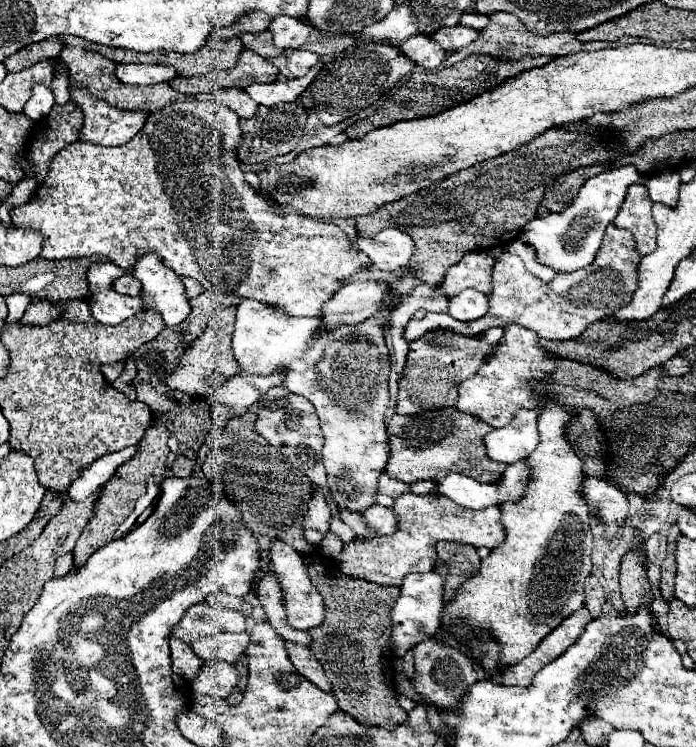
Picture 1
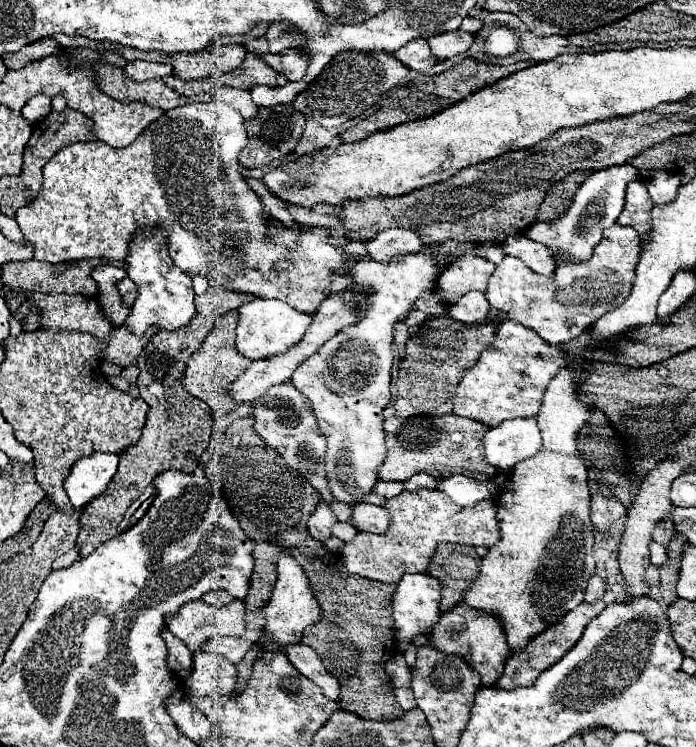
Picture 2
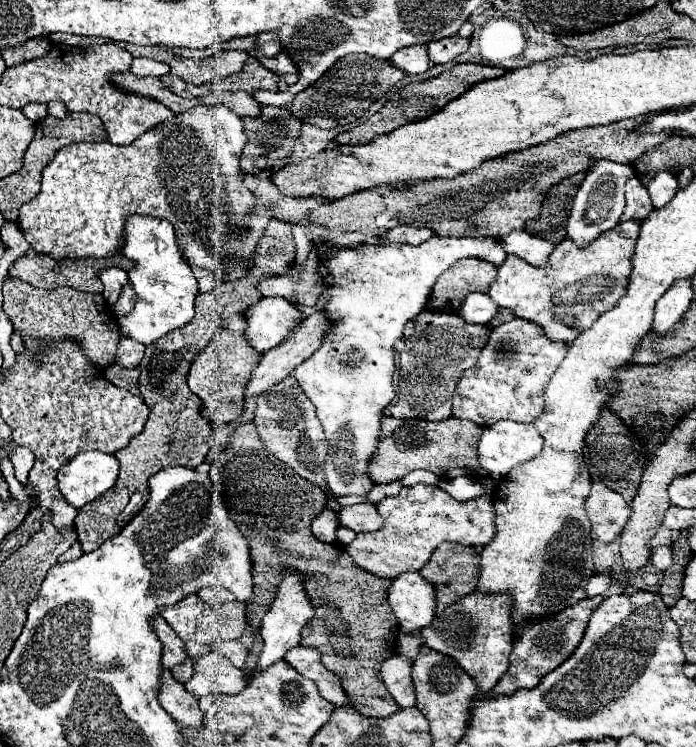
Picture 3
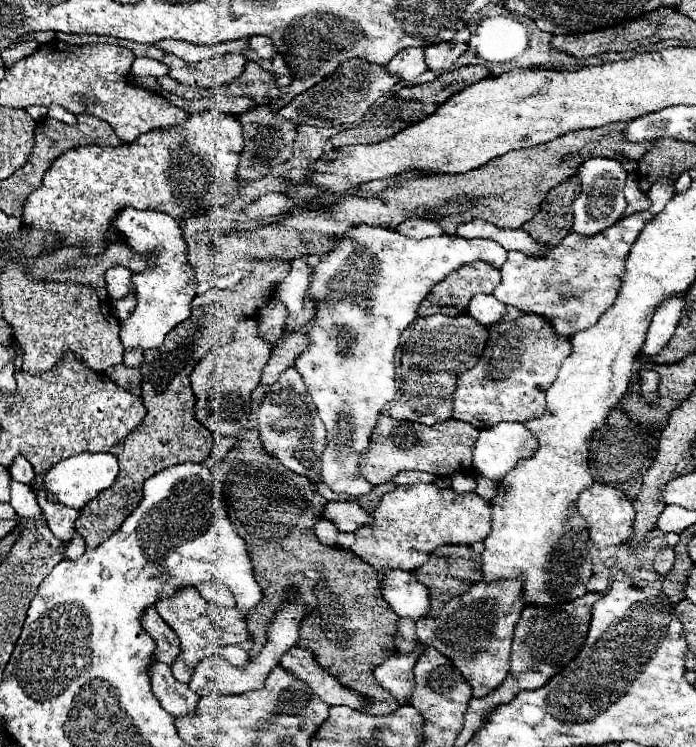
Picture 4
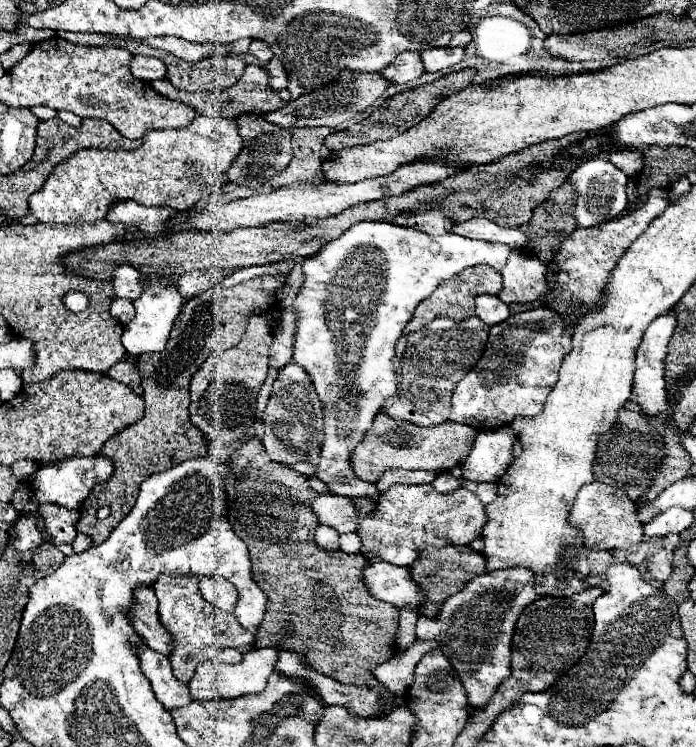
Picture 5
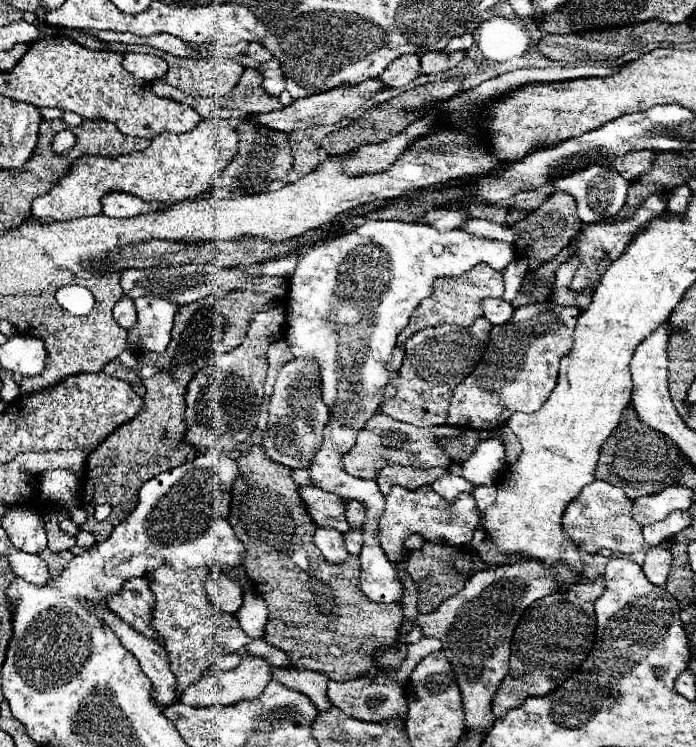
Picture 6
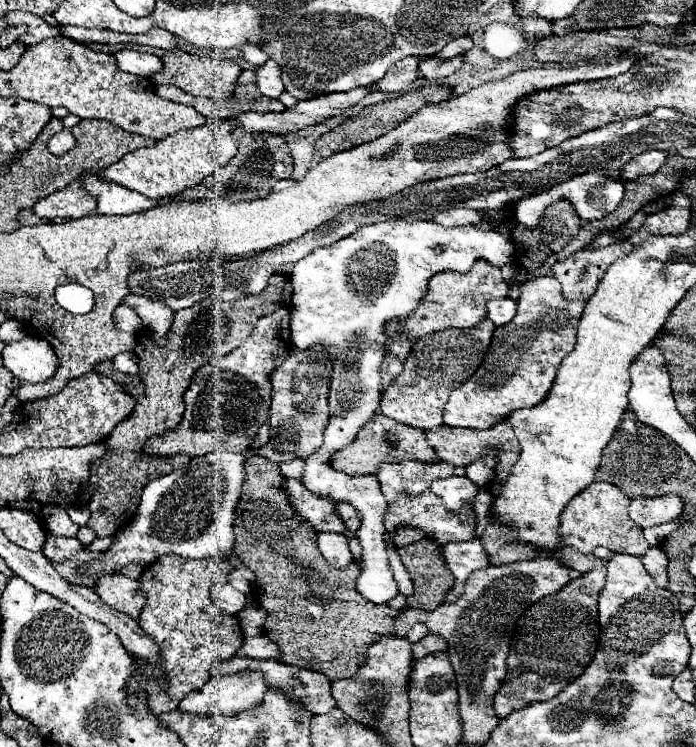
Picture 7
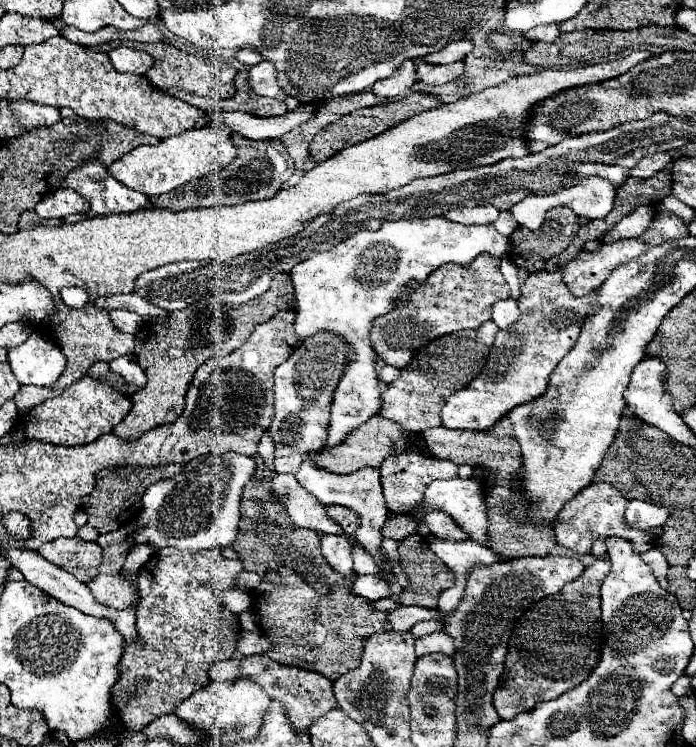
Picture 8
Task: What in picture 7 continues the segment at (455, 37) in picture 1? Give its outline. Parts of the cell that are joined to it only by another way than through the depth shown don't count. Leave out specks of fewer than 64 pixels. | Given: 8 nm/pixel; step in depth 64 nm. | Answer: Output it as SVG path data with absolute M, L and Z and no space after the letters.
M462 56L450 58L450 60L438 60L438 58L422 58L420 60L420 74L426 80L440 80L454 72L458 72L462 66Z

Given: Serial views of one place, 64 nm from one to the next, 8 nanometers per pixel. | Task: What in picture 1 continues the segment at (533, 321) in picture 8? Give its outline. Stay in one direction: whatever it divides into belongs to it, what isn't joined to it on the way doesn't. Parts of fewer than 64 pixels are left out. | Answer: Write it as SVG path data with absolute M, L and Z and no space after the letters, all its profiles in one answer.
M508 324L502 340L496 344L494 352L486 356L480 370L458 386L456 408L484 420L492 428L502 428L518 410L534 410L540 404L538 388L532 388L532 384L548 384L548 378L558 366L558 358L558 354L540 346L540 338L532 334L532 330Z

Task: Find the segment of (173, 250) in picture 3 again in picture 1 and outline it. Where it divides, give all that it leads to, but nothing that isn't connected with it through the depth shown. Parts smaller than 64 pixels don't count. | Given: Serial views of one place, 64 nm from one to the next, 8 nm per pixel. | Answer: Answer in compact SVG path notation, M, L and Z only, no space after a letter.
M148 252L148 254L142 254L140 258L136 258L136 262L132 266L132 276L142 284L142 310L140 312L146 312L146 310L158 312L162 316L166 328L174 328L188 318L190 298L186 294L184 278L178 276L174 270L170 270L156 252Z

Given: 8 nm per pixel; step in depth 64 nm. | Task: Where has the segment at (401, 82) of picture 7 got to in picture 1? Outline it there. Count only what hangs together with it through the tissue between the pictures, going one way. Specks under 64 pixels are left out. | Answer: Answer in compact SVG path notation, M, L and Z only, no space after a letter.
M418 34L416 38L408 38L408 42L400 44L398 50L408 60L412 60L416 66L426 68L426 70L438 68L448 56L448 54L444 54L444 50L440 50L436 46L436 42L432 42L428 36L422 36L422 34Z

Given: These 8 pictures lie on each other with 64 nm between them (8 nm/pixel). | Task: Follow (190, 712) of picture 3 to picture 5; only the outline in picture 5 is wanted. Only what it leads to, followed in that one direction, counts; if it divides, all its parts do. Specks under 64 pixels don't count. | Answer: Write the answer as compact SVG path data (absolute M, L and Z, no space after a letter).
M138 644L136 654L140 658L140 670L150 680L158 702L162 702L166 710L192 702L192 698L188 698L188 686L174 678L168 656L152 650L148 644Z

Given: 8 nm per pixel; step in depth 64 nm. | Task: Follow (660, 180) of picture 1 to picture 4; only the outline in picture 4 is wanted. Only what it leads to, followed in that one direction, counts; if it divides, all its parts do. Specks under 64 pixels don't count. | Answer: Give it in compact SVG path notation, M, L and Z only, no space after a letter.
M656 182L650 187L647 196L652 200L648 210L624 216L620 222L616 222L616 226L610 226L594 236L572 232L544 258L534 258L522 252L508 252L508 260L500 268L502 282L492 292L492 296L504 304L520 308L522 312L546 316L552 322L556 334L562 336L574 336L578 330L594 326L594 322L602 316L604 310L608 310L608 306L612 306L612 300L618 294L620 274L624 272L628 250L646 226L648 218L662 212L662 208L674 196L674 184Z

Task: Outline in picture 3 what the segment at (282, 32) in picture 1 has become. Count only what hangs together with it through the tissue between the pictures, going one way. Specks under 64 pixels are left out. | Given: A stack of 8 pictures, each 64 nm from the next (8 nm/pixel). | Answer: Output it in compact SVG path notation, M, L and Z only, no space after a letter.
M258 34L256 36L256 50L264 56L276 56L280 52L280 40L276 34Z

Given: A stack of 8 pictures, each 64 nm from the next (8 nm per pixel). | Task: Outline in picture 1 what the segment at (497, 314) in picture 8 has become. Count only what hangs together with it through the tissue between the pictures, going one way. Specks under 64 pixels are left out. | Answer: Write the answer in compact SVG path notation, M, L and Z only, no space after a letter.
M464 290L458 294L458 298L450 300L448 314L456 320L478 320L488 312L488 300L478 290Z

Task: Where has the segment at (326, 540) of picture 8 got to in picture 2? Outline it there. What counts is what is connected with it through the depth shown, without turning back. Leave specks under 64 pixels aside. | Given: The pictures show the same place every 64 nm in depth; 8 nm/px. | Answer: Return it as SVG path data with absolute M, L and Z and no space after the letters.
M322 502L320 508L314 510L312 518L308 520L308 532L314 540L318 542L326 542L332 536L332 526L336 524L336 516L332 514L330 506L326 502Z

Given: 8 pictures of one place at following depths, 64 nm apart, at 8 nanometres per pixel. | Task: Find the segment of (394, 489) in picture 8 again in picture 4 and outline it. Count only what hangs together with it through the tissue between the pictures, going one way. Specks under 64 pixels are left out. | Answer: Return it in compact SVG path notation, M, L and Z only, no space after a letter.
M400 472L392 478L394 484L432 484L434 480L436 476L430 472Z

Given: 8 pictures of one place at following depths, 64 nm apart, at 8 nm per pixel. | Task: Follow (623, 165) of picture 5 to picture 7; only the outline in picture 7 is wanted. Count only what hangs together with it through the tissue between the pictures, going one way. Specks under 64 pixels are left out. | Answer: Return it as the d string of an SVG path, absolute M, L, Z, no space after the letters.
M648 150L648 152L636 156L630 164L624 166L622 178L624 180L636 180L640 176L650 176L650 174L654 174L654 172L660 170L660 166L664 164L664 160L666 160L666 154L656 152L656 150Z

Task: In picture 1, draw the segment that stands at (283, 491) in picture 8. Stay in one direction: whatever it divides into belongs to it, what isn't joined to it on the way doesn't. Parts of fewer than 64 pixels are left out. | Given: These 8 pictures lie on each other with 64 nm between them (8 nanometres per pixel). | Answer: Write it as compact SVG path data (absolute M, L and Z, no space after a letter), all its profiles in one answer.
M374 504L374 506L366 508L364 512L360 512L360 516L370 526L370 530L374 530L378 536L392 534L396 530L396 518L390 508Z

